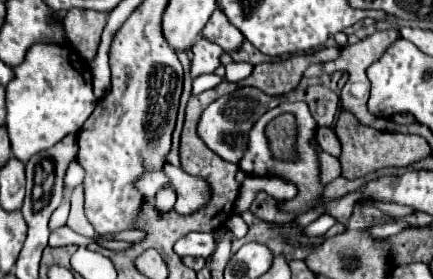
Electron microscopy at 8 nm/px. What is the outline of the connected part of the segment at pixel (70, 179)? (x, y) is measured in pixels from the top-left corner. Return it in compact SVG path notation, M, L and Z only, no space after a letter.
M72 161L72 163L68 165L68 169L66 169L64 183L66 183L70 189L74 189L74 187L78 187L82 181L84 181L84 169L78 165L78 161Z

